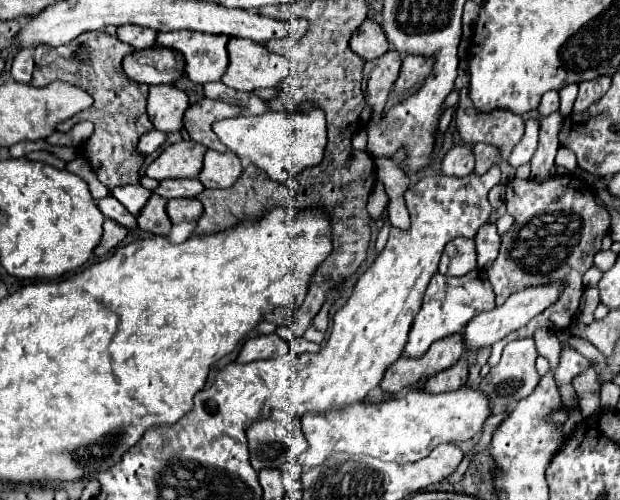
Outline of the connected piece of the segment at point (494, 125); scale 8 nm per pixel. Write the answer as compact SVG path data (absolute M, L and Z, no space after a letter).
M460 70L455 80L455 91L459 93L459 103L457 103L457 117L455 117L455 125L457 131L461 135L461 141L467 145L475 145L475 143L487 143L499 149L501 159L509 159L511 149L521 141L523 131L525 131L525 121L521 115L515 115L511 111L491 111L491 113L477 113L475 107L469 103L469 75L467 71Z

